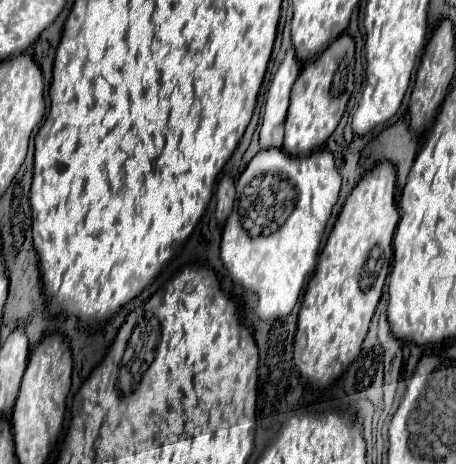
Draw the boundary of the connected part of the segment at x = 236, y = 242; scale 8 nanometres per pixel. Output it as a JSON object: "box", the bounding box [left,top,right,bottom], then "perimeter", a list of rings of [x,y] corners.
{"box":[221,149,341,319],"perimeter":[[[263,149],[259,151],[247,169],[239,177],[239,187],[247,187],[255,175],[263,175],[263,171],[287,171],[291,175],[291,183],[299,187],[299,203],[295,203],[295,211],[291,211],[291,219],[275,231],[275,235],[267,235],[267,239],[247,239],[243,231],[239,231],[239,215],[229,215],[223,239],[221,239],[221,261],[229,273],[229,277],[247,291],[257,293],[257,317],[279,319],[291,313],[295,307],[303,287],[315,271],[321,237],[331,215],[333,205],[337,203],[341,189],[341,175],[335,169],[333,155],[323,149],[315,151],[307,157],[291,157],[281,149]]]}

